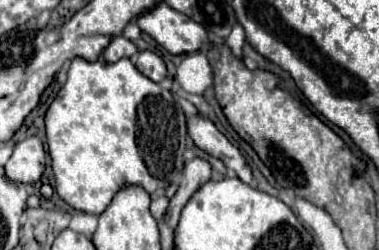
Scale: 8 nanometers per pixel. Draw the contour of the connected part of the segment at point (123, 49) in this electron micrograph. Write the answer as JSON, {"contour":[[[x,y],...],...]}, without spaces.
{"contour":[[[119,35],[119,37],[113,37],[113,41],[109,43],[109,47],[103,51],[101,59],[105,63],[115,63],[115,61],[119,61],[123,57],[133,57],[135,53],[137,53],[137,47],[129,39],[125,39],[123,35]]]}

